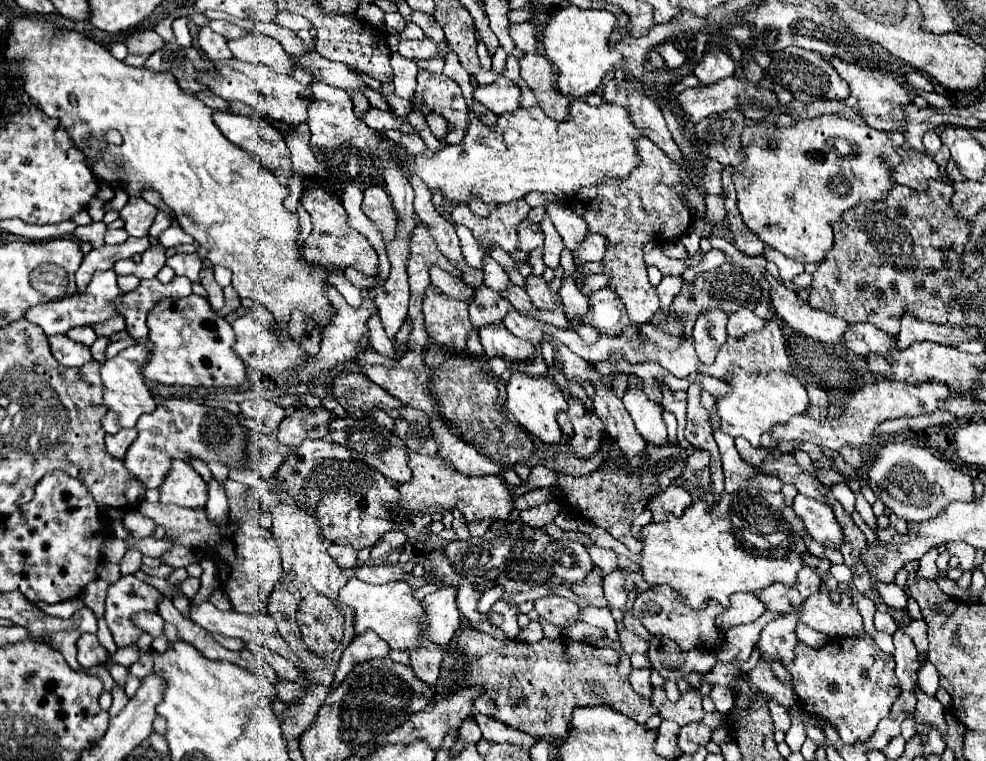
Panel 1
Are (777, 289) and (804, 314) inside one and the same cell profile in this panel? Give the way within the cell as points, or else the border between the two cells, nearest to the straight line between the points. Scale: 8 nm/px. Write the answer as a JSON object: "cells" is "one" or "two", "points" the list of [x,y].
{"cells":"one","points":[[786,300]]}

